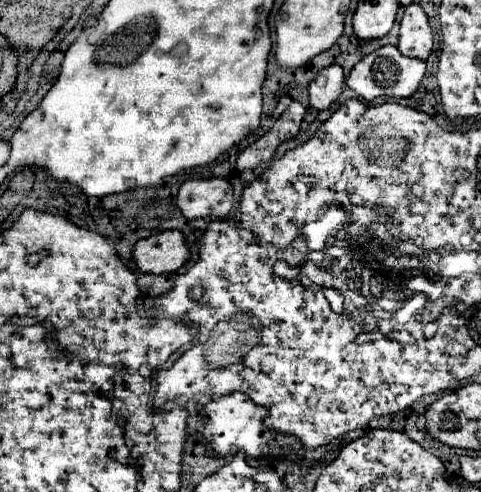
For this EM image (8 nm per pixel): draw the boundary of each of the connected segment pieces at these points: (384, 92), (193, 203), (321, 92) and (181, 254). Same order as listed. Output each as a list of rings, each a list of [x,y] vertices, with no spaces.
[[[384,46],[368,56],[364,56],[350,72],[346,84],[364,100],[374,100],[378,96],[388,96],[388,98],[410,98],[418,86],[420,80],[426,72],[426,64],[418,58],[408,58],[398,52],[396,46]]]
[[[226,178],[186,180],[178,190],[178,208],[188,220],[226,216],[234,204],[234,190]]]
[[[338,64],[320,70],[308,86],[310,104],[316,110],[328,110],[342,94],[342,84],[344,84],[344,72]]]
[[[166,230],[150,238],[140,240],[134,246],[134,264],[140,272],[166,274],[178,270],[190,260],[190,248],[186,246],[180,230]]]

